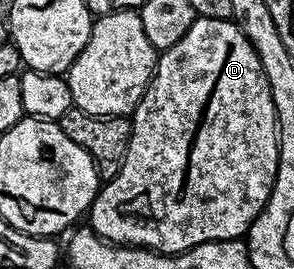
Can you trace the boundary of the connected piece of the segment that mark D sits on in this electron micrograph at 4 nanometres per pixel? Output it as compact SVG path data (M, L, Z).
M198 16L194 25L176 42L176 46L165 49L157 57L154 75L142 100L134 107L130 126L130 141L124 162L114 177L99 187L96 198L88 213L89 227L102 240L110 244L120 244L132 248L149 248L151 252L186 252L201 244L217 244L219 240L236 240L245 237L252 222L264 210L268 198L272 194L272 186L278 173L278 115L272 102L272 94L268 86L268 78L262 69L256 50L244 38L244 34L233 19L217 20Z

